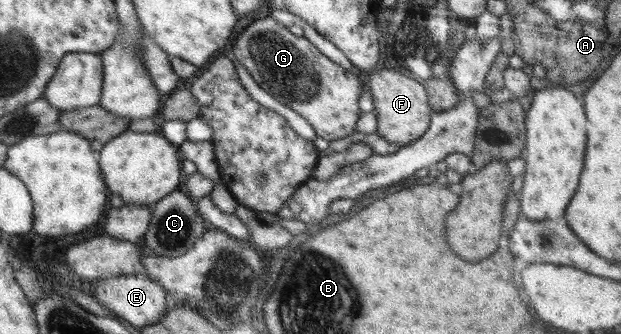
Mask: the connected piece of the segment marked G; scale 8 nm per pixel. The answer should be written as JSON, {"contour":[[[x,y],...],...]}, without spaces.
{"contour":[[[273,17],[257,20],[246,27],[235,40],[232,52],[253,80],[275,101],[306,118],[317,137],[334,141],[356,131],[362,112],[358,105],[362,95],[362,81],[357,77],[358,73],[336,64],[309,40],[294,36]]]}

